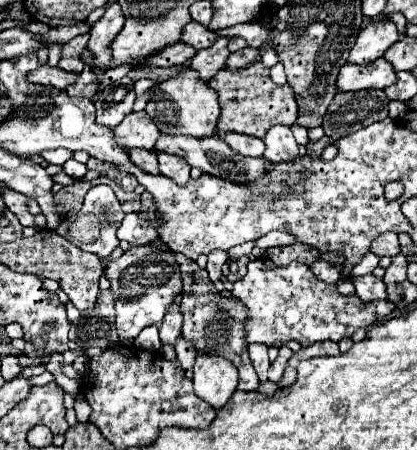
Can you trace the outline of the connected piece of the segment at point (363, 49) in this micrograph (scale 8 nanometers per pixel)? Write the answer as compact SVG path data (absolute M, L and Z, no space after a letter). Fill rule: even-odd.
M373 21L359 33L357 43L349 53L349 63L371 63L379 59L399 39L401 35L393 21Z

